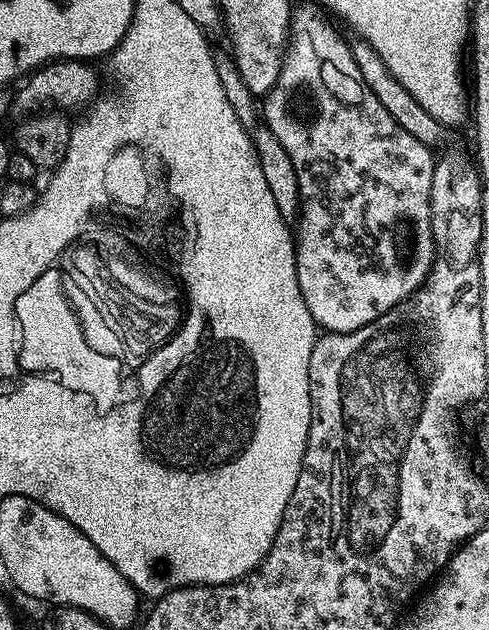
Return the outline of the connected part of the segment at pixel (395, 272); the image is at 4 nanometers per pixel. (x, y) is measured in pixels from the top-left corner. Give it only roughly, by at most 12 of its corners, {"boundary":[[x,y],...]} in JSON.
{"boundary":[[294,23],[262,103],[296,272],[341,335],[436,260],[428,143],[349,42]]}

